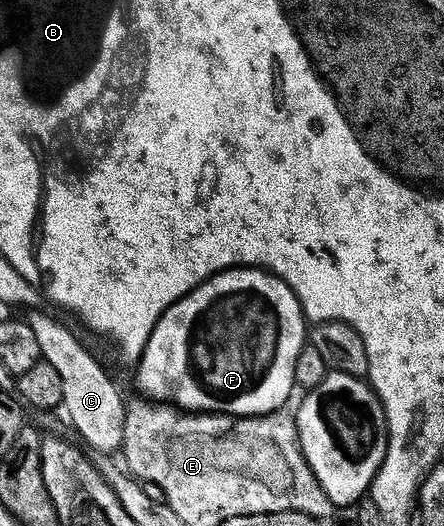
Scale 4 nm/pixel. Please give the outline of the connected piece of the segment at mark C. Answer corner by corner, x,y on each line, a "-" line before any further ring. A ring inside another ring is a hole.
35,309
26,316
25,321
37,337
37,346
43,354
42,362
53,365
61,376
63,389
62,410
67,411
67,419
75,426
75,431
84,439
92,452
115,453
123,446
123,426
125,425
125,395
119,392
111,375
95,360
95,355
59,320
49,315
42,315
42,310

